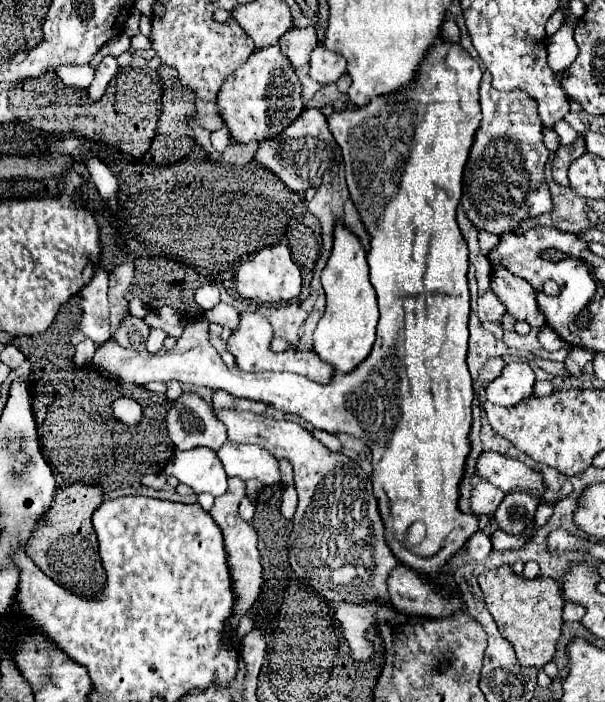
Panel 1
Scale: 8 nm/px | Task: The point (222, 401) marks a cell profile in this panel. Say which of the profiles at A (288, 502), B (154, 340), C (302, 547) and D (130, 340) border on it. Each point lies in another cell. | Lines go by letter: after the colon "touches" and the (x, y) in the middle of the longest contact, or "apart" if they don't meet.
A: apart
B: apart
C: touches (239, 410)
D: apart

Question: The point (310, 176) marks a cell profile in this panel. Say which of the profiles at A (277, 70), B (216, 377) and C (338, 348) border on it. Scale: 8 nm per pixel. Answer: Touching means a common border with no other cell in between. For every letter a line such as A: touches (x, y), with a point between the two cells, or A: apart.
A: touches (284, 128)
B: touches (335, 140)
C: apart

